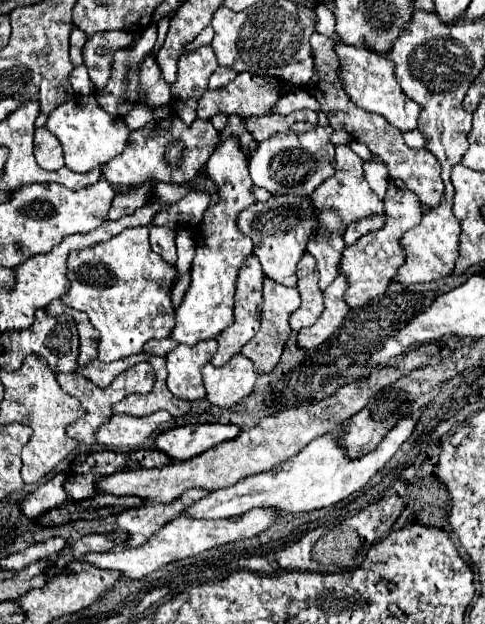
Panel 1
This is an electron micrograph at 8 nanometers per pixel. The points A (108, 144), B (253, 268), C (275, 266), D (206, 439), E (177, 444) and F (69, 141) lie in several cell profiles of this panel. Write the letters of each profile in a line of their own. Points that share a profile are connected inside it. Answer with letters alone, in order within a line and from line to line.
A F
B
C
D E

